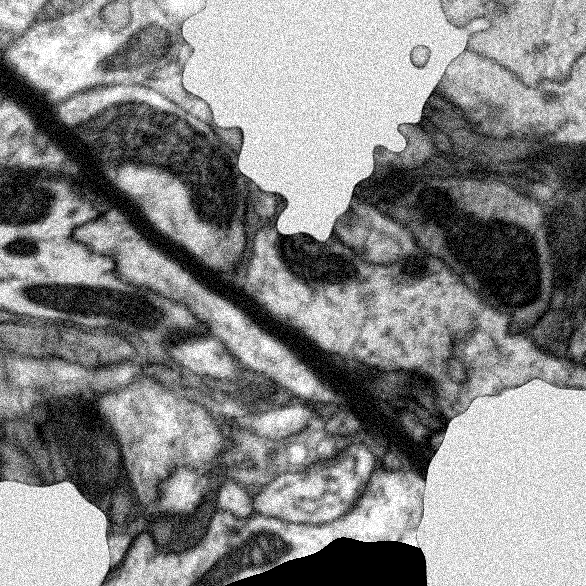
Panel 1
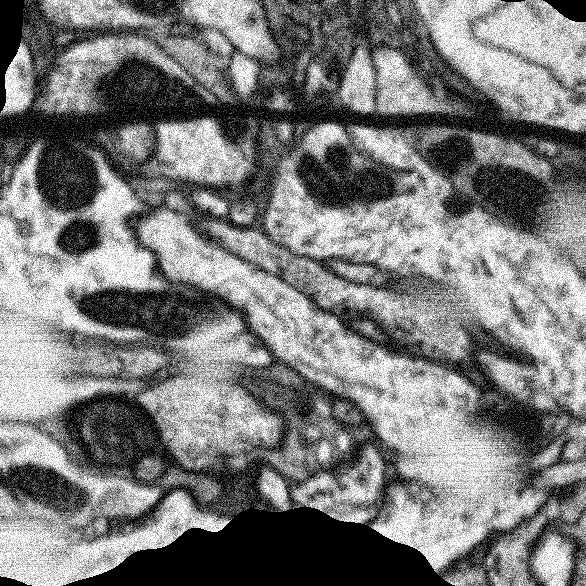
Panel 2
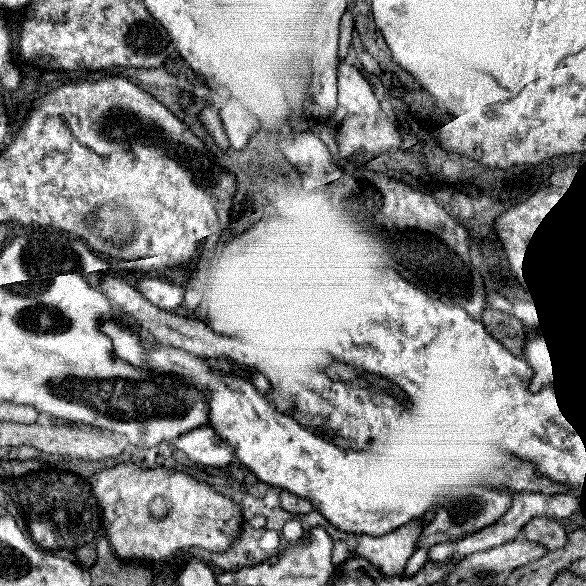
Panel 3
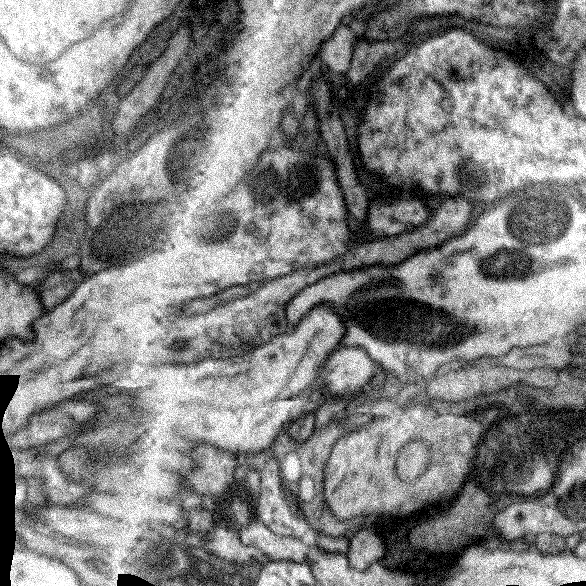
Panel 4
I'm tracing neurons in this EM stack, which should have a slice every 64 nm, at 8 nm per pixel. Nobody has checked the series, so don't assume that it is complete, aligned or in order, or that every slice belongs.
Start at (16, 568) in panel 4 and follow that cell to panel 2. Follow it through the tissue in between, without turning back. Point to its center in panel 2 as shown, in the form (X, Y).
(551, 563)

